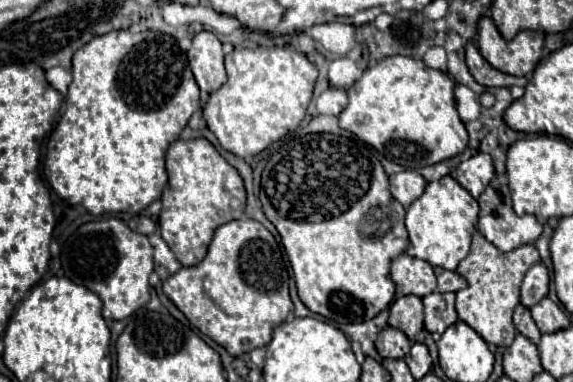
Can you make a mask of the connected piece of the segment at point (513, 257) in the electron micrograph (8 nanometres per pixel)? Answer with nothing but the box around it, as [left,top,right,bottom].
[456,232,540,348]

